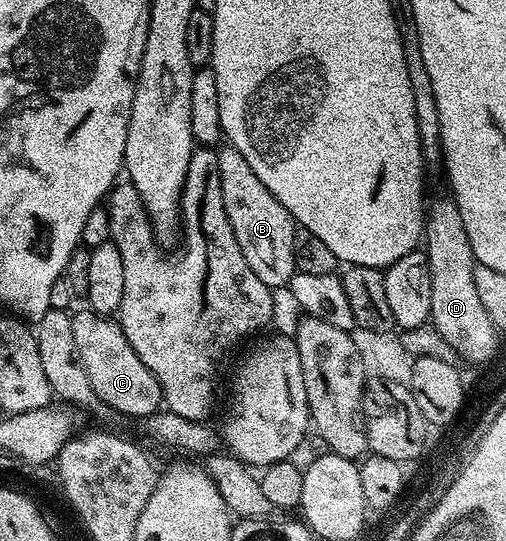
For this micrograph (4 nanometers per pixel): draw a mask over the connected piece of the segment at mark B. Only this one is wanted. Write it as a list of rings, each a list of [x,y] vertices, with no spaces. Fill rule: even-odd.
[[[226,143],[217,150],[218,166],[220,167],[220,195],[224,195],[224,211],[228,215],[228,223],[232,223],[232,235],[236,235],[236,243],[240,243],[240,251],[244,251],[244,259],[248,259],[248,267],[260,275],[260,279],[268,286],[289,286],[290,277],[295,273],[294,256],[292,255],[292,239],[296,222],[260,183],[256,171],[248,164],[248,159],[236,151],[236,147]]]

